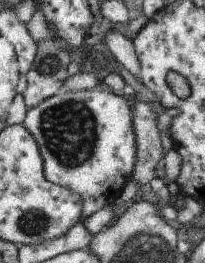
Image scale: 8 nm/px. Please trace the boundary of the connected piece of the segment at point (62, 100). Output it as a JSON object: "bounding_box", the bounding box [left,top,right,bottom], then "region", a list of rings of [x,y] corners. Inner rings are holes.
{"bounding_box":[21,86,135,224],"region":[[[106,86],[97,87],[97,89],[86,89],[83,91],[68,92],[53,94],[47,99],[41,100],[39,105],[26,109],[24,119],[21,123],[23,129],[33,137],[39,150],[39,155],[42,159],[42,175],[45,177],[45,181],[58,185],[59,187],[65,187],[67,191],[73,191],[81,197],[81,217],[79,217],[79,224],[81,224],[84,218],[91,215],[95,211],[98,211],[103,205],[108,205],[112,200],[117,199],[121,188],[129,180],[129,175],[133,171],[133,163],[135,163],[135,137],[133,137],[133,124],[131,123],[131,107],[129,107],[130,99],[125,97],[118,97],[111,93],[111,90]]]}

